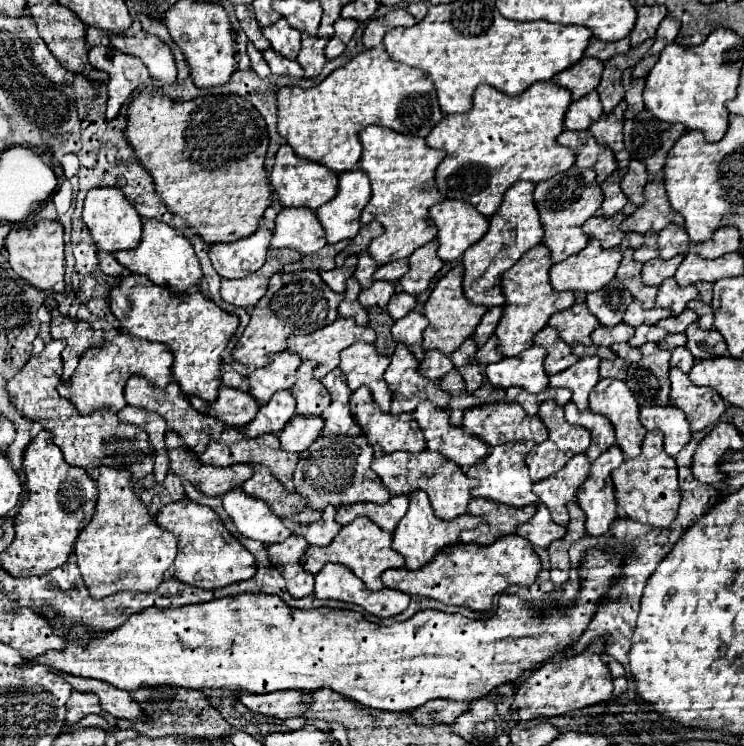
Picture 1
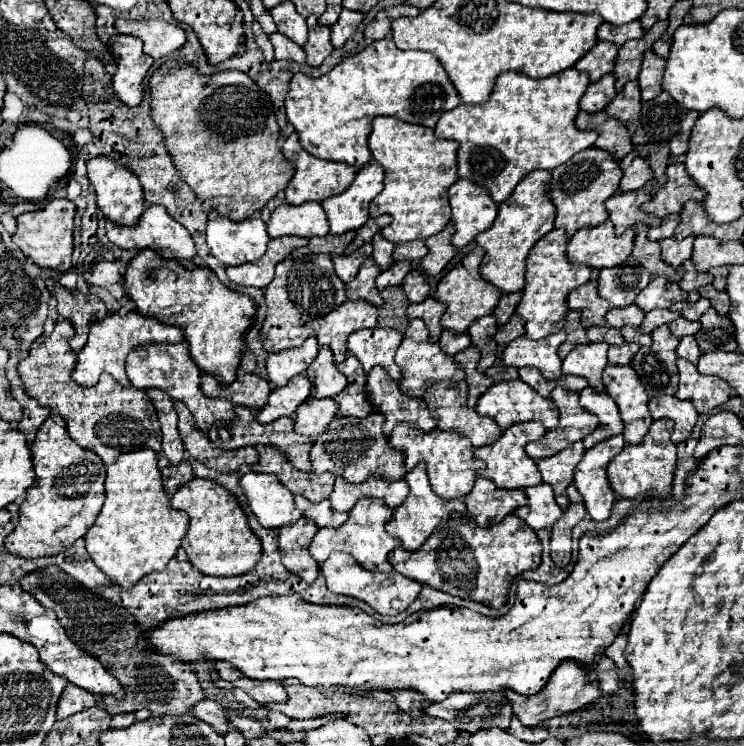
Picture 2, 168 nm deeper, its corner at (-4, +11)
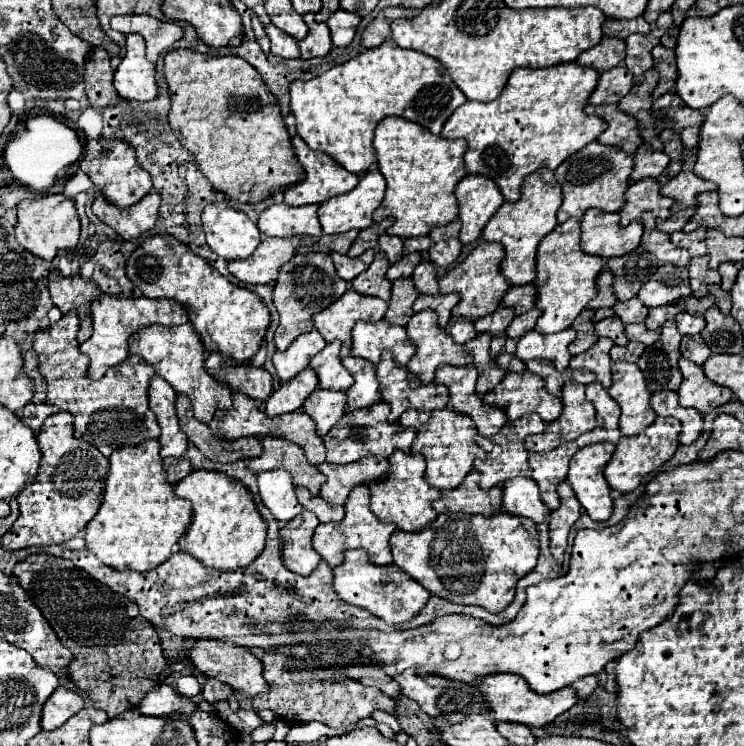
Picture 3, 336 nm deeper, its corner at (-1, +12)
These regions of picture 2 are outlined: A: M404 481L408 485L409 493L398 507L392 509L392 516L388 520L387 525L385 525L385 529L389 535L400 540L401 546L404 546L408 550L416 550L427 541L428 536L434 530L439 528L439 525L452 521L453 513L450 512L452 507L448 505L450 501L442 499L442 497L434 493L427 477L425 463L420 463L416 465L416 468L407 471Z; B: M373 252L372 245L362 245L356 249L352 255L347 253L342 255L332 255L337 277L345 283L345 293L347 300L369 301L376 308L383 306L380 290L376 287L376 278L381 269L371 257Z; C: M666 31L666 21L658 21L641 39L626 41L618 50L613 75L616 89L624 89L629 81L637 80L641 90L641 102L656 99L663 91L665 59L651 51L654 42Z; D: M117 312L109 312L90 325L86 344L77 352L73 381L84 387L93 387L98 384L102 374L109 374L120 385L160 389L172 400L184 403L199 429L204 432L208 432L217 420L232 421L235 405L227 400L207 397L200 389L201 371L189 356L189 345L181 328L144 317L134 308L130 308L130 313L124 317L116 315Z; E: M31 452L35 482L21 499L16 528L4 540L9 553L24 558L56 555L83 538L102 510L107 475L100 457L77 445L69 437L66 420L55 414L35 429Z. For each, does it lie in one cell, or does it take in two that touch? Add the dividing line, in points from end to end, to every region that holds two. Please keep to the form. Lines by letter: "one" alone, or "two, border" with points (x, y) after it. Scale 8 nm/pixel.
A: one
B: two, border (368, 258), (360, 266), (357, 273), (345, 283)
C: two, border (650, 50), (648, 49), (643, 54), (637, 79)
D: two, border (184, 341), (149, 343), (134, 348), (124, 360), (129, 383)
E: one

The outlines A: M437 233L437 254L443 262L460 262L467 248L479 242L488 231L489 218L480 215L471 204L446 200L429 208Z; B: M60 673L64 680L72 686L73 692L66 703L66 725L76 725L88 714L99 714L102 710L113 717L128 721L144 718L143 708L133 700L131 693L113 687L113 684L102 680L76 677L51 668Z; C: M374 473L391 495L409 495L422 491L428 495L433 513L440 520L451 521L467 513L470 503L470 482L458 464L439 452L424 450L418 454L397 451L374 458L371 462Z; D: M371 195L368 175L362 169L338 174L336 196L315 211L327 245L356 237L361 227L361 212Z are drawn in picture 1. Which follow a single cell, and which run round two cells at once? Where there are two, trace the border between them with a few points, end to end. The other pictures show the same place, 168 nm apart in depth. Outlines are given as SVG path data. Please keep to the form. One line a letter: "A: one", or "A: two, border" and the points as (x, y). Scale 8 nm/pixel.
A: one
B: two, border (73, 691), (91, 691), (96, 696), (101, 710)
C: one
D: one

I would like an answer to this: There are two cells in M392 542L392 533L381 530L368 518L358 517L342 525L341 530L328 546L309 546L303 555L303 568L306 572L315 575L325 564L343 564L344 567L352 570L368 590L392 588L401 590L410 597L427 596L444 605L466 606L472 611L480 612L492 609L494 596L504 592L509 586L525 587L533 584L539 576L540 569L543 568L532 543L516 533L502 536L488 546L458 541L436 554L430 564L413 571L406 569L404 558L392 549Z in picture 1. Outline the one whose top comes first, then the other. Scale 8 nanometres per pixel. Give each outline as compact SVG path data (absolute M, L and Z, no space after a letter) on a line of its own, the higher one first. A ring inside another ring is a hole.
M358 517L346 525L342 525L338 534L328 546L309 546L303 555L303 568L315 575L325 564L338 563L350 568L357 579L362 581L368 590L377 591L384 587L381 575L388 569L405 567L405 560L399 552L392 549L392 533L378 528L372 520Z
M515 533L502 536L488 546L458 541L436 554L434 560L420 570L407 570L406 567L388 569L382 573L381 580L385 588L401 590L410 597L427 596L444 605L466 606L472 611L482 612L492 609L494 596L509 586L525 587L533 584L543 568L540 562L532 543Z

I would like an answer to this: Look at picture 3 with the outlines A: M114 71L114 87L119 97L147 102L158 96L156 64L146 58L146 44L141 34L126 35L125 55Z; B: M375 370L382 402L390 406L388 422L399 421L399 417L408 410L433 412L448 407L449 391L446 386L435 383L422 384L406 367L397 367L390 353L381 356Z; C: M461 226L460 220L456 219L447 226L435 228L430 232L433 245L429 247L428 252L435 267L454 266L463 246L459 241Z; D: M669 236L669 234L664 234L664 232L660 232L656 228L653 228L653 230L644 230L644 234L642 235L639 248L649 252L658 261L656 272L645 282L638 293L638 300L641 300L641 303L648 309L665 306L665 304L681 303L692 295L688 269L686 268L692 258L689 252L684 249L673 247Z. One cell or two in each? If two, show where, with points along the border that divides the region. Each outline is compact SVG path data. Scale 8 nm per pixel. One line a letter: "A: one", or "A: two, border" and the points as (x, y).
A: one
B: one
C: one
D: two, border (658, 265), (672, 263), (685, 267)

